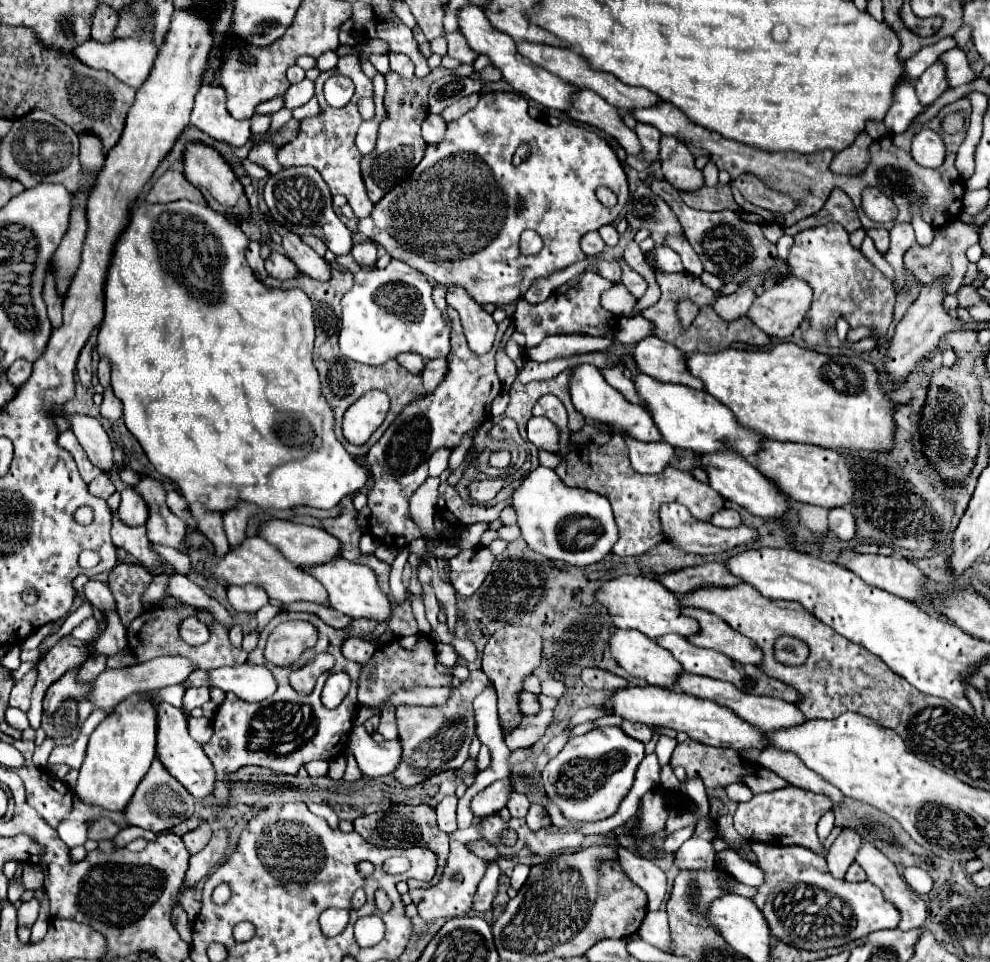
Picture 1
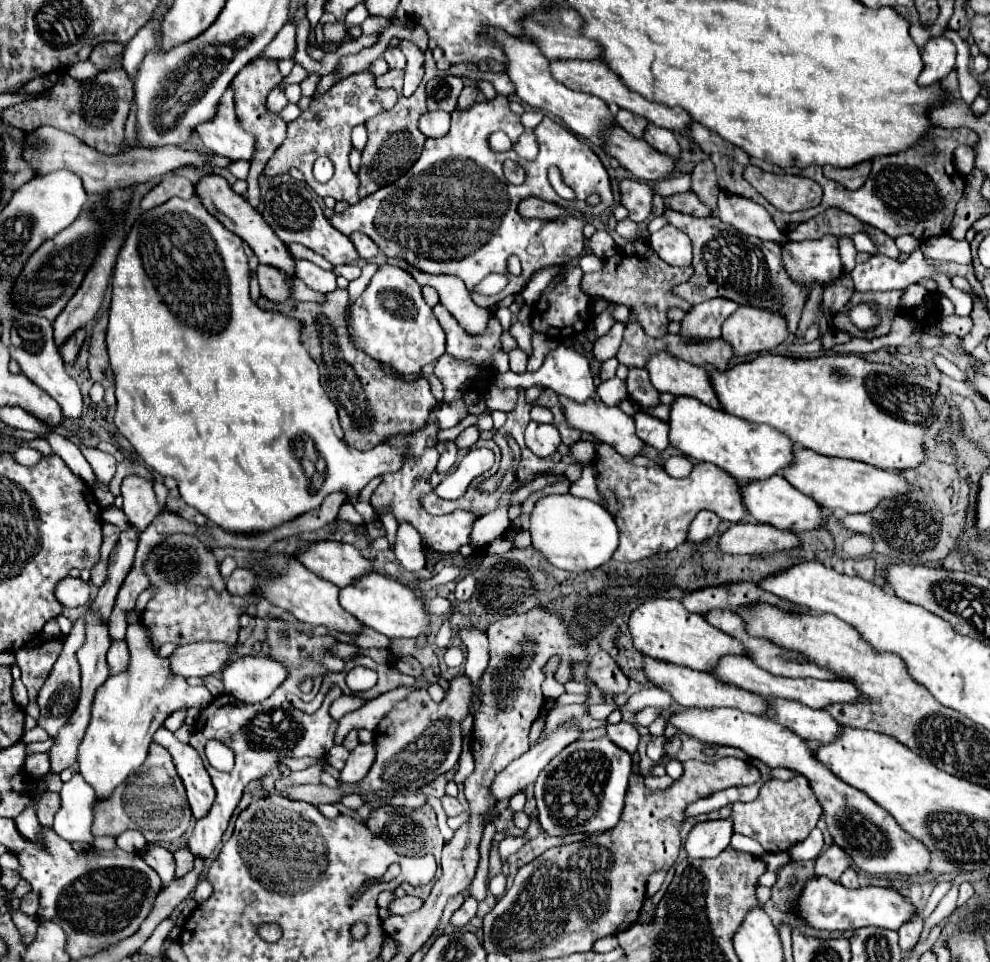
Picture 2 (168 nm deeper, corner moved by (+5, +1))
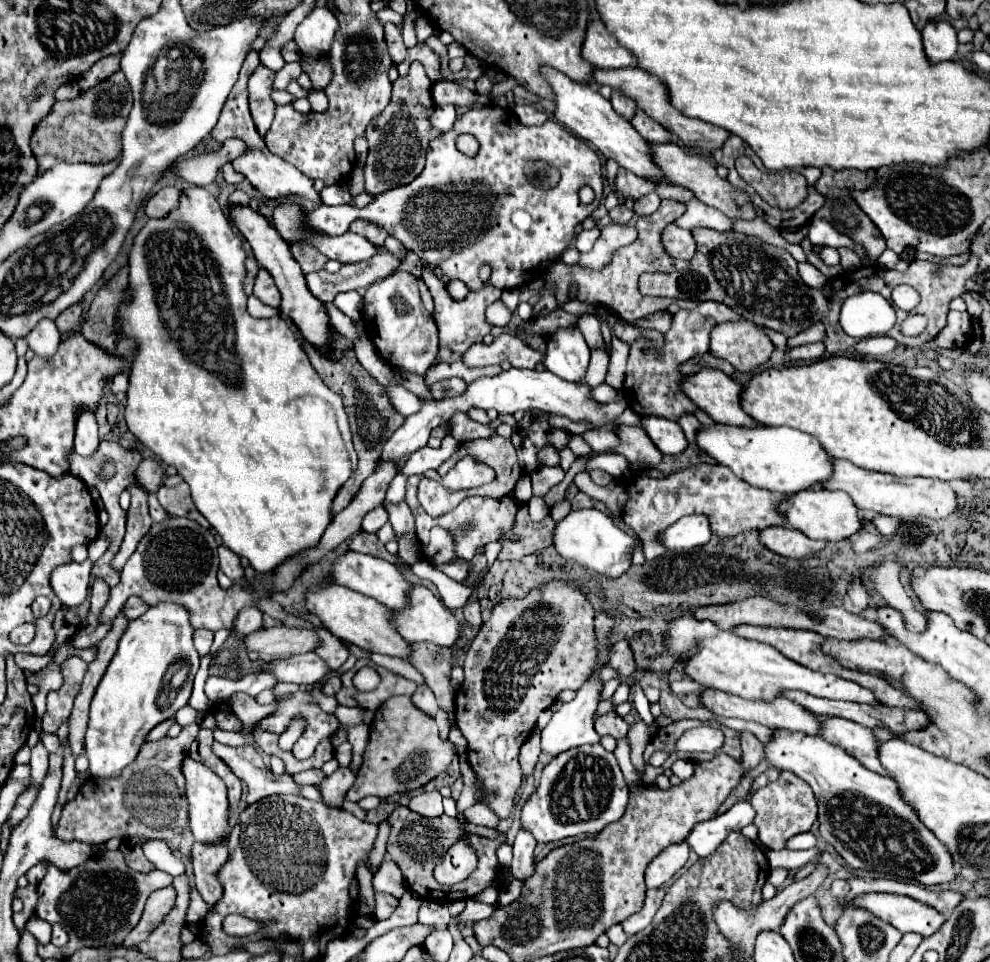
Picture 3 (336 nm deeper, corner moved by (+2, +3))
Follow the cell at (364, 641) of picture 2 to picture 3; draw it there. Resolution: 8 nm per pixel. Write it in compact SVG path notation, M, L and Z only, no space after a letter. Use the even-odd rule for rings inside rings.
M430 642L412 644L410 664L422 672L426 684L434 692L438 706L444 712L454 710L454 690L450 686L450 670L454 664L454 654L450 648L434 646Z

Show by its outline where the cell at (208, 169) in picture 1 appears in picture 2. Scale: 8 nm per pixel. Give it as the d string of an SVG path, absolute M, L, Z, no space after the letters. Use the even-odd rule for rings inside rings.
M205 174L197 184L195 184L195 194L199 196L199 200L203 202L203 206L210 214L213 214L217 220L221 220L221 224L231 230L233 234L241 236L251 248L253 252L257 254L259 262L261 264L269 264L269 266L277 266L279 270L287 272L287 274L293 274L293 260L291 260L291 254L287 250L287 246L275 238L275 232L267 226L267 222L263 222L263 216L249 206L249 202L235 194L233 188L229 186L229 182L223 178L223 176L217 176L217 174Z

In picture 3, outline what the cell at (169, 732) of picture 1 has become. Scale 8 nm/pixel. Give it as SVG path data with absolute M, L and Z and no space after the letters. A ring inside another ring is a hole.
M186 756L182 764L182 774L186 778L186 798L188 798L188 818L190 818L190 830L194 834L196 842L202 844L216 844L228 838L230 834L230 824L228 824L228 794L226 786L210 768L204 764L190 760Z

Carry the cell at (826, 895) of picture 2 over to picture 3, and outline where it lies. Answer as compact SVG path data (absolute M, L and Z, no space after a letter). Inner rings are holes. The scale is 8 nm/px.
M864 894L850 904L866 908L900 932L916 932L922 938L932 936L946 922L946 916L936 908L898 894Z

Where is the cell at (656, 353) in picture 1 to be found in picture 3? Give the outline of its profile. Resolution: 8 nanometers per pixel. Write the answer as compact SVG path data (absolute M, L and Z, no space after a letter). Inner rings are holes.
M704 368L694 376L686 376L682 388L690 396L690 400L718 424L738 428L762 426L742 410L740 406L742 386L724 372Z

